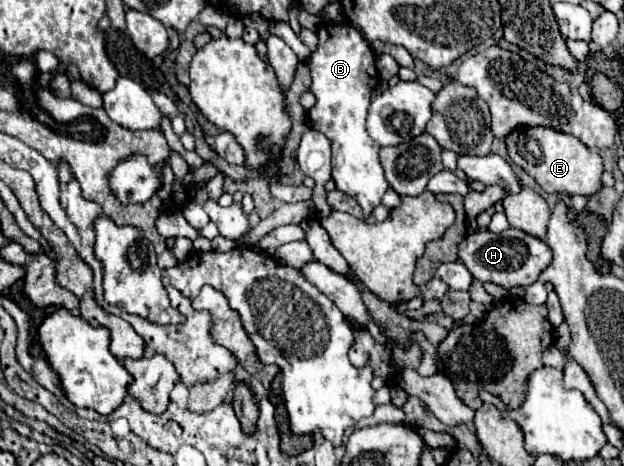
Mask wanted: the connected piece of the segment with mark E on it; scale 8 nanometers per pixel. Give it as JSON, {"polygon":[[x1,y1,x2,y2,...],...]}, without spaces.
{"polygon":[[518,128,506,138,506,146,512,162,526,170,548,194,592,198,602,190,602,158,570,134,550,128]]}

